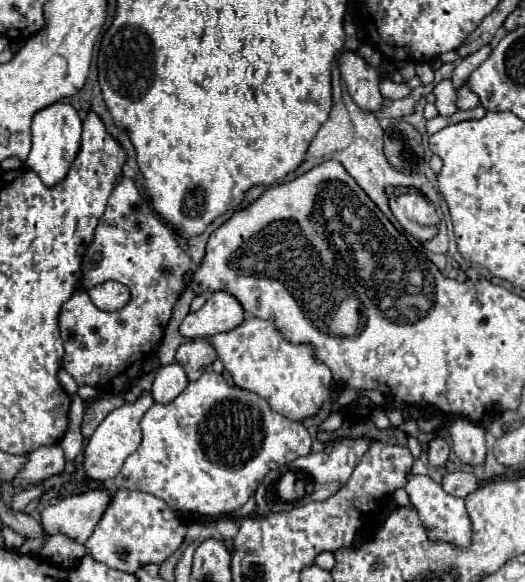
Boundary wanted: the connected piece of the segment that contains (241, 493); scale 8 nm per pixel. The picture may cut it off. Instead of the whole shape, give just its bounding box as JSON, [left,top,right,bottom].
[117,372,311,518]

